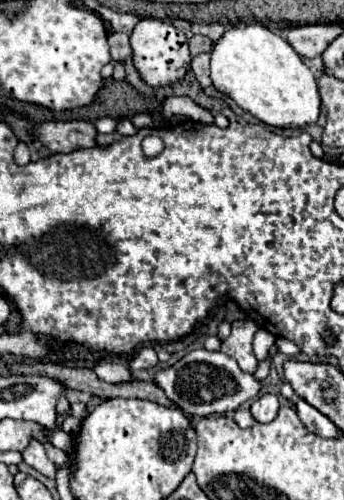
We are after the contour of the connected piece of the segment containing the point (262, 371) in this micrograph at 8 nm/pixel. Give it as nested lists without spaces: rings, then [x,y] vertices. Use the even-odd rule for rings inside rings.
[[[273,345],[273,347],[271,347],[271,351],[269,351],[269,355],[259,363],[259,367],[257,367],[257,371],[255,371],[255,377],[257,377],[259,381],[263,381],[263,379],[269,375],[269,369],[271,369],[271,361],[273,361],[275,351],[279,351],[279,349],[277,349],[277,345]]]

